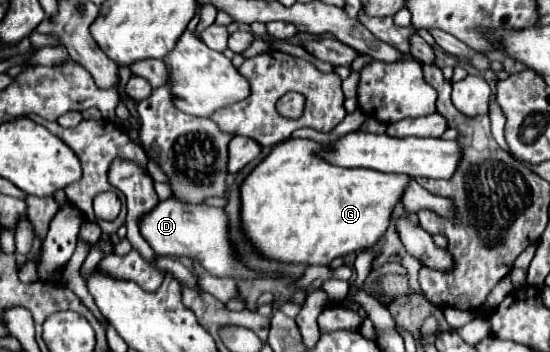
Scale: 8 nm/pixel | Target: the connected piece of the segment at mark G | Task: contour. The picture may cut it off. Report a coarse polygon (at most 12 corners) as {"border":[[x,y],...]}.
{"border":[[277,144],[239,184],[241,230],[329,266],[387,230],[409,176]]}

